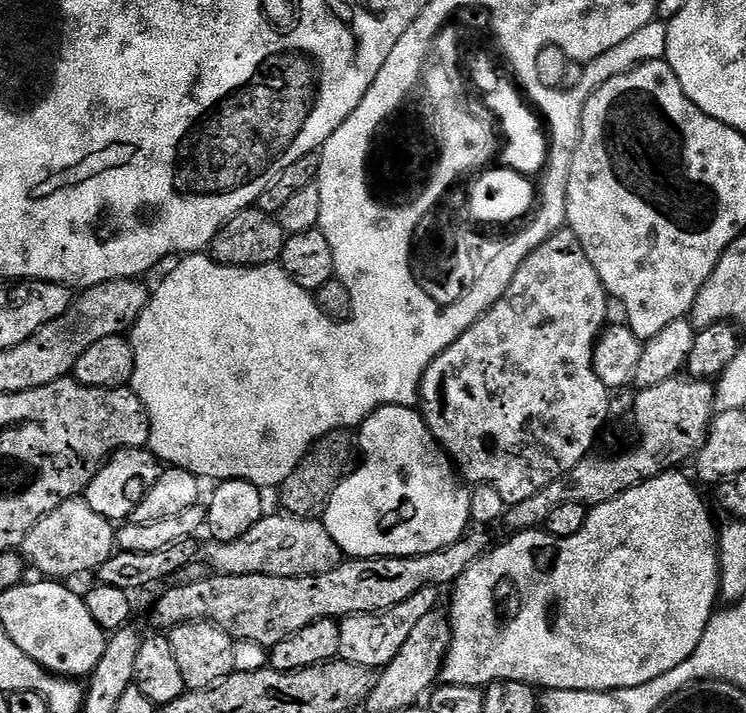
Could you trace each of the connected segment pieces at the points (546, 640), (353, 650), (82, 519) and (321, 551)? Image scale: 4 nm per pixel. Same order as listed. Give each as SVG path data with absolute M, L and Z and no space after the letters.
M680 470L664 472L618 494L618 498L610 502L602 502L589 511L585 525L573 537L554 537L547 530L518 532L508 538L512 540L505 544L497 543L481 560L475 560L470 570L466 570L466 574L462 574L462 578L458 578L451 589L452 638L444 656L443 683L479 688L495 684L498 680L513 680L531 684L537 690L609 692L642 686L642 682L650 682L650 678L662 678L662 674L674 670L674 666L682 666L682 662L686 662L686 658L698 650L698 642L702 642L702 634L706 634L706 626L712 621L720 600L718 524L712 521L708 504L700 497L699 490L682 473Z
M433 586L418 590L418 594L410 594L406 602L398 602L385 612L371 612L361 616L345 616L339 621L340 633L342 634L342 646L340 647L339 659L346 662L358 662L358 666L366 666L382 670L394 658L398 658L398 650L402 650L406 638L414 631L414 626L426 618L426 614L437 611L436 603L440 600L441 589Z
M83 498L62 502L46 513L26 534L22 555L29 565L37 568L39 575L57 582L67 581L67 576L80 576L83 572L95 573L117 551L117 529L113 521L102 518L102 514L90 510Z
M265 515L242 538L225 544L209 543L207 563L213 564L217 573L226 576L245 576L262 574L278 578L295 576L317 576L334 570L342 562L342 553L338 542L330 538L330 530L316 518L304 520L301 516Z

